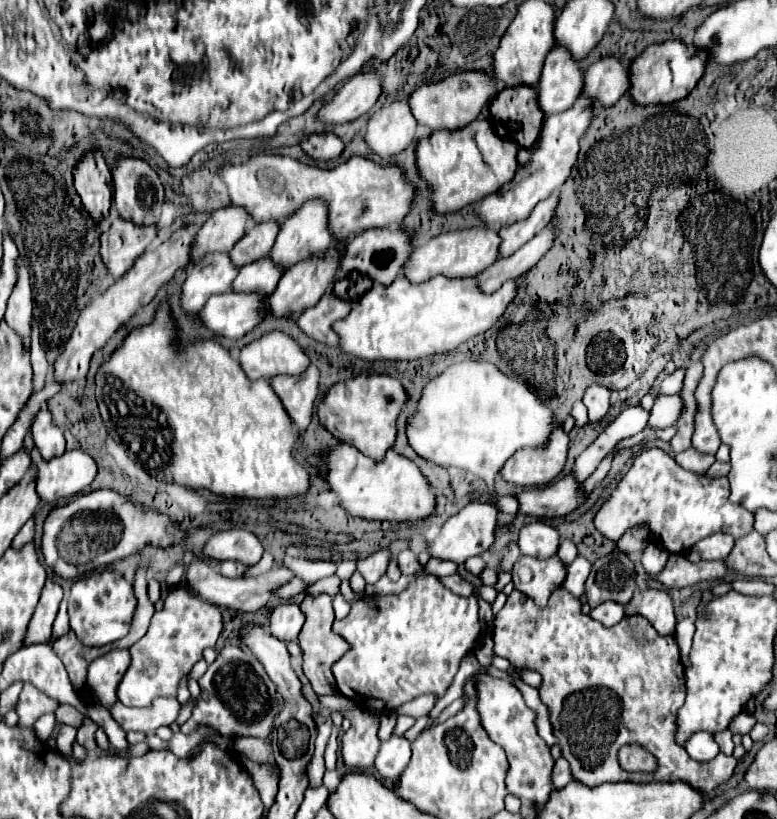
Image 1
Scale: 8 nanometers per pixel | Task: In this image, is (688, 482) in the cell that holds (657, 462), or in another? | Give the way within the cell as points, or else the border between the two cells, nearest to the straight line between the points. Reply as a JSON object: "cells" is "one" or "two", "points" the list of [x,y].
{"cells":"one","points":[[672,468]]}

